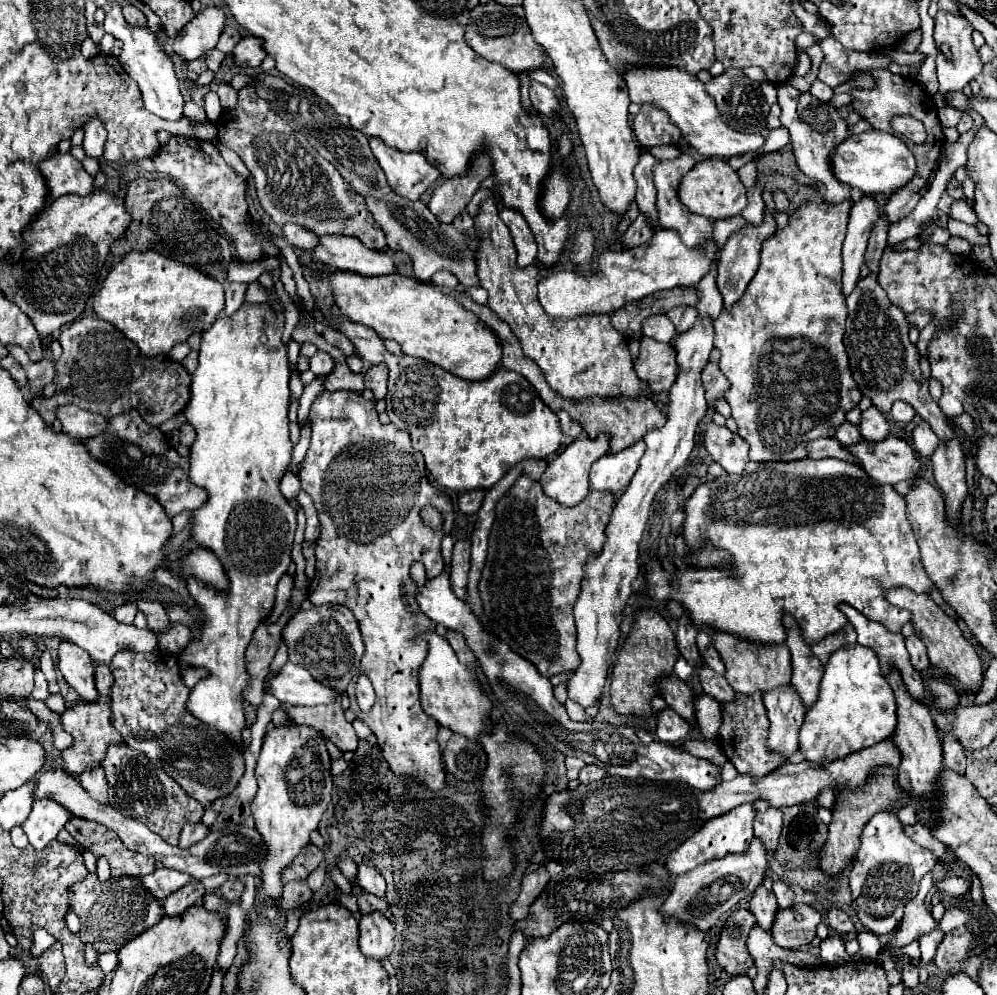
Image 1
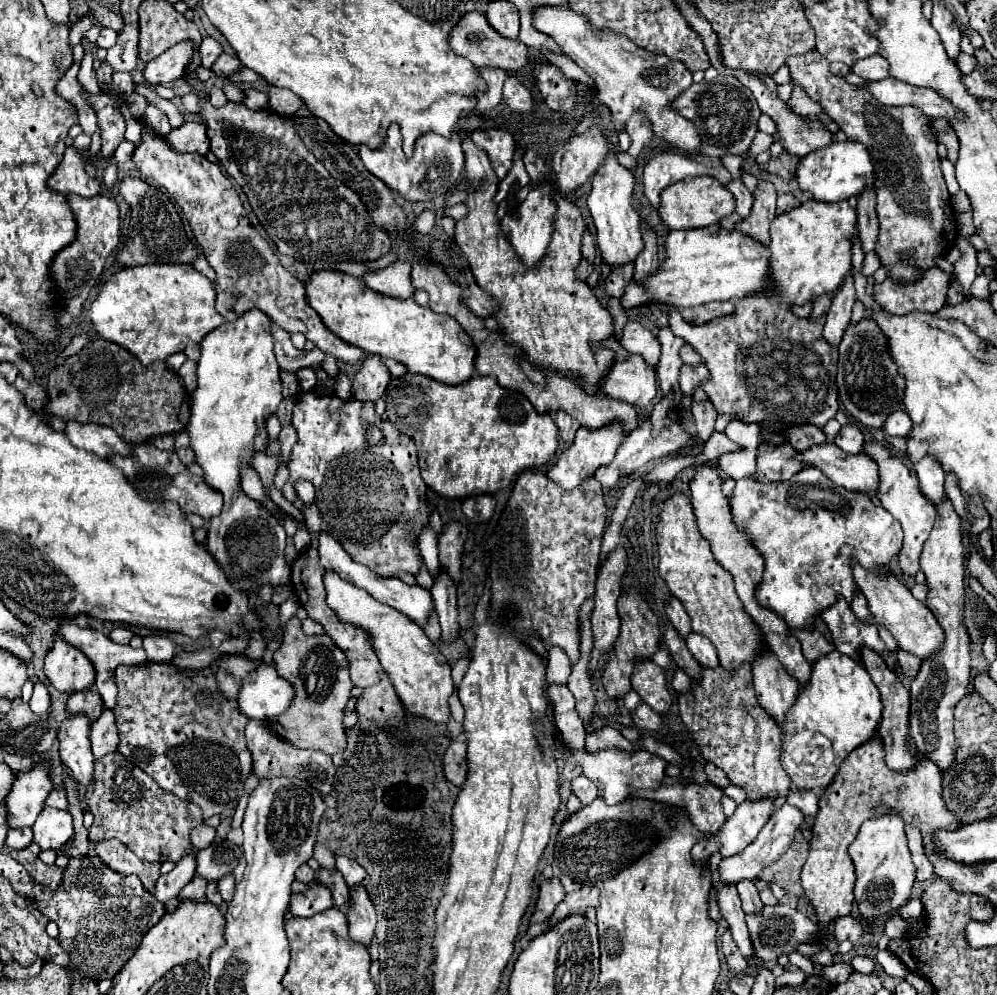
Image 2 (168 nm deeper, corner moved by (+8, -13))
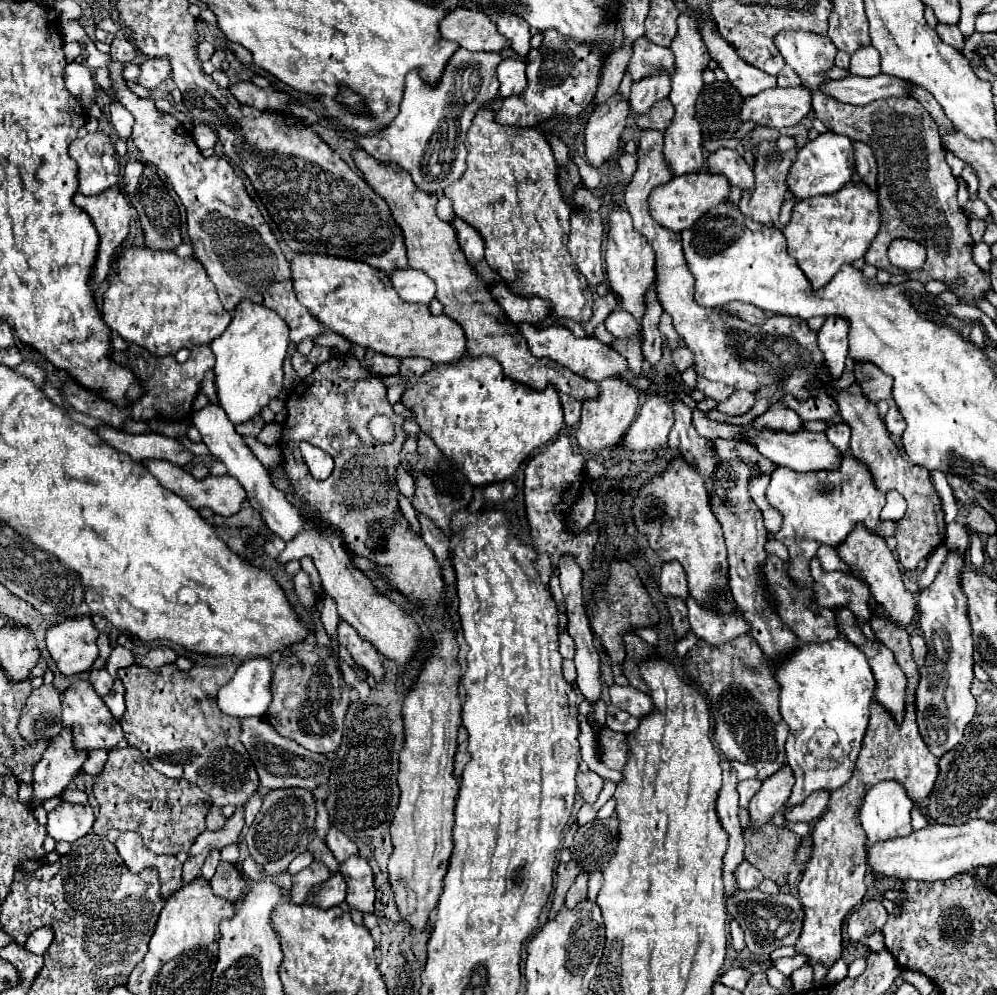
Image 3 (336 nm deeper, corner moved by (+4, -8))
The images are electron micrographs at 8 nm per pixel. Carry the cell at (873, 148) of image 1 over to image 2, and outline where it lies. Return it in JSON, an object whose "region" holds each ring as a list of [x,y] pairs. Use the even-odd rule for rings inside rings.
{"region":[[[833,142],[831,146],[825,146],[823,150],[815,150],[807,154],[807,158],[801,158],[797,164],[795,180],[803,192],[811,192],[815,200],[819,202],[839,202],[847,200],[849,196],[859,196],[867,186],[873,186],[873,162],[869,158],[869,152],[859,142]]]}

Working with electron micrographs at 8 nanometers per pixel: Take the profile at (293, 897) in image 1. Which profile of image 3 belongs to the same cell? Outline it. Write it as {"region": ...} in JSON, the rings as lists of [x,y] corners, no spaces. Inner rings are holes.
{"region":[[[341,873],[331,875],[327,881],[319,885],[319,891],[311,891],[311,895],[305,899],[305,905],[315,905],[319,909],[329,909],[335,905],[341,905],[347,895],[347,885]]]}

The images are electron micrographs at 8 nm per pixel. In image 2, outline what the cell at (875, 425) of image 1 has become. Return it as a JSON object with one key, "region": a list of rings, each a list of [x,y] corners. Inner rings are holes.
{"region":[[[845,424],[839,432],[839,436],[835,438],[835,444],[837,442],[839,442],[839,448],[847,454],[861,454],[865,438],[863,438],[861,430],[855,424]]]}

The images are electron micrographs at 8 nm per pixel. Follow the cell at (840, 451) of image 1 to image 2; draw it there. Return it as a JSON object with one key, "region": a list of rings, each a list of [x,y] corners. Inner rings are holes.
{"region":[[[759,442],[757,448],[757,472],[755,482],[783,482],[791,480],[799,470],[803,470],[803,462],[795,460],[795,448],[789,444],[781,446],[763,446]]]}

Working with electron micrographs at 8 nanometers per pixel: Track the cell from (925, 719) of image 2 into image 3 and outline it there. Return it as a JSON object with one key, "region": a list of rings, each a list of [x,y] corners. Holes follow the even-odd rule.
{"region":[[[949,549],[935,581],[917,597],[917,607],[921,613],[919,629],[929,649],[923,669],[919,669],[921,681],[915,691],[917,727],[925,745],[935,757],[943,757],[961,743],[963,731],[975,715],[975,699],[969,693],[973,681],[973,639],[967,617],[967,597],[959,581],[965,561],[965,555]]]}

